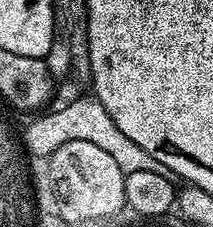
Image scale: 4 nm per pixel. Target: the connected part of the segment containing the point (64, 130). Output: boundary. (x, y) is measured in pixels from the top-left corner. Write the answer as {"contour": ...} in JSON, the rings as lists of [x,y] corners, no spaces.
{"contour":[[[91,94],[83,95],[78,101],[66,105],[66,109],[49,110],[48,113],[52,119],[45,119],[42,113],[37,114],[33,118],[35,119],[33,123],[24,131],[22,143],[29,156],[32,154],[32,157],[41,157],[52,153],[61,143],[68,141],[90,141],[91,144],[98,145],[99,148],[110,153],[111,163],[120,165],[125,174],[137,171],[169,174],[162,161],[154,161],[154,157],[150,157],[146,149],[142,149],[142,145],[130,141],[130,137],[126,137],[126,133],[122,133],[122,129],[114,125],[114,117],[110,117],[102,101],[98,101]]]}

